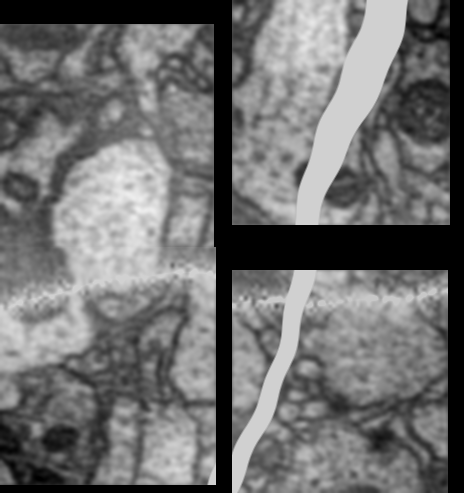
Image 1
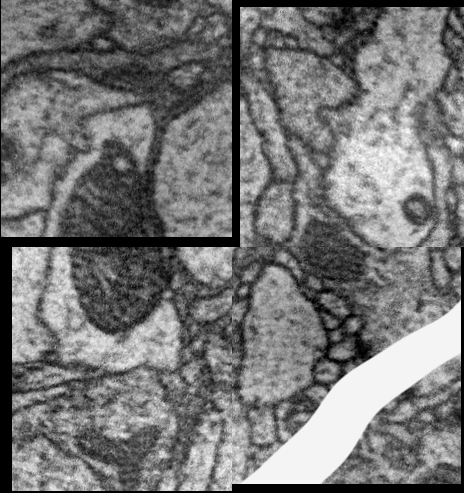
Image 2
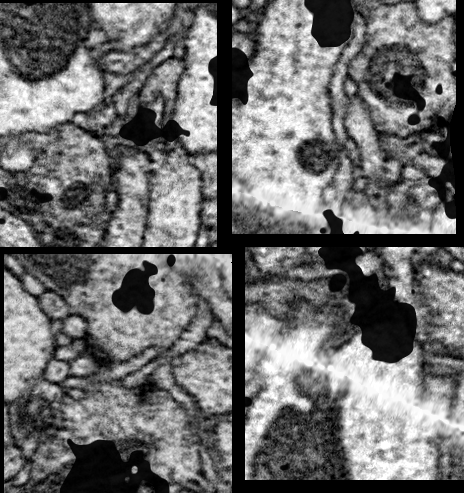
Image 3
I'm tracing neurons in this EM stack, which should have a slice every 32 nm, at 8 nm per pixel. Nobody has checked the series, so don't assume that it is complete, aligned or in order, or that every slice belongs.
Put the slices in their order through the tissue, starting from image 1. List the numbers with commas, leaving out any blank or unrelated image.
1, 3, 2

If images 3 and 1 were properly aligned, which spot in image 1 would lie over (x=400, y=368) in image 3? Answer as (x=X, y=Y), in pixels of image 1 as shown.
(x=152, y=185)

